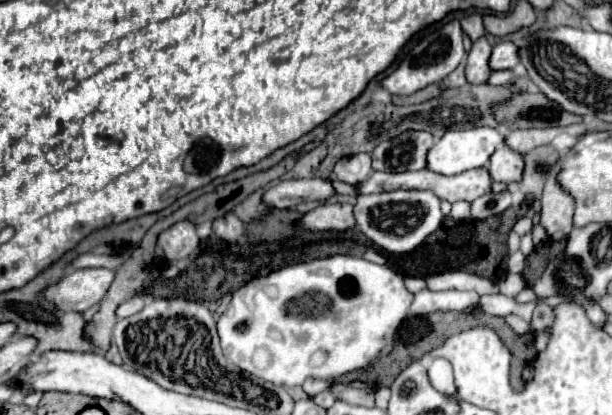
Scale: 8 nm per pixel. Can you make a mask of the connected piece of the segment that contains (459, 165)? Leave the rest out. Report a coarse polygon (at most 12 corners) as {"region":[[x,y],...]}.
{"region":[[489,126],[449,130],[429,170],[461,174],[489,164],[505,136]]}

